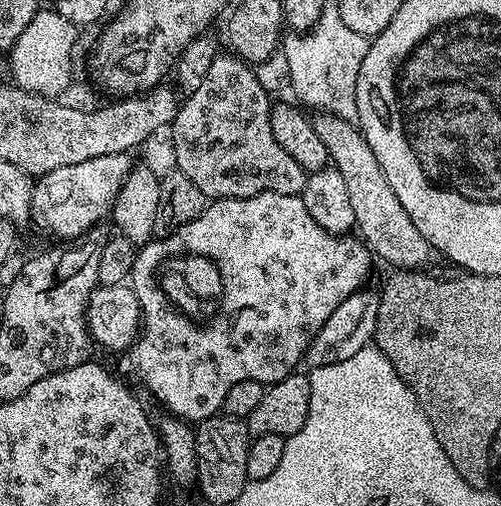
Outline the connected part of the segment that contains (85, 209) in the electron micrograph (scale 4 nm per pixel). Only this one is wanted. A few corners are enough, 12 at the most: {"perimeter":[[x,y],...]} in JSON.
{"perimeter":[[95,156],[40,175],[32,225],[61,240],[88,235],[131,169]]}

